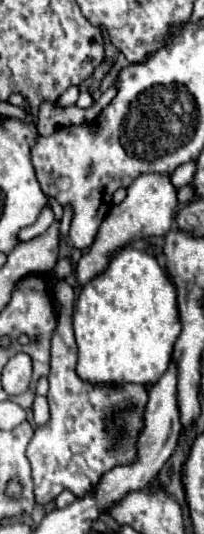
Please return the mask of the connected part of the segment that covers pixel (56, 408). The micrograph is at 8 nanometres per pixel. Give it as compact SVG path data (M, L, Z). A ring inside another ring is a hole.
M58 281L56 299L62 305L62 313L52 335L52 369L48 375L50 421L44 427L36 427L26 449L38 505L54 501L62 489L70 489L76 497L82 497L114 465L132 463L136 457L138 427L142 427L142 411L148 399L144 385L124 385L122 389L92 387L78 379L74 371L76 343L72 333L74 291L66 281Z

